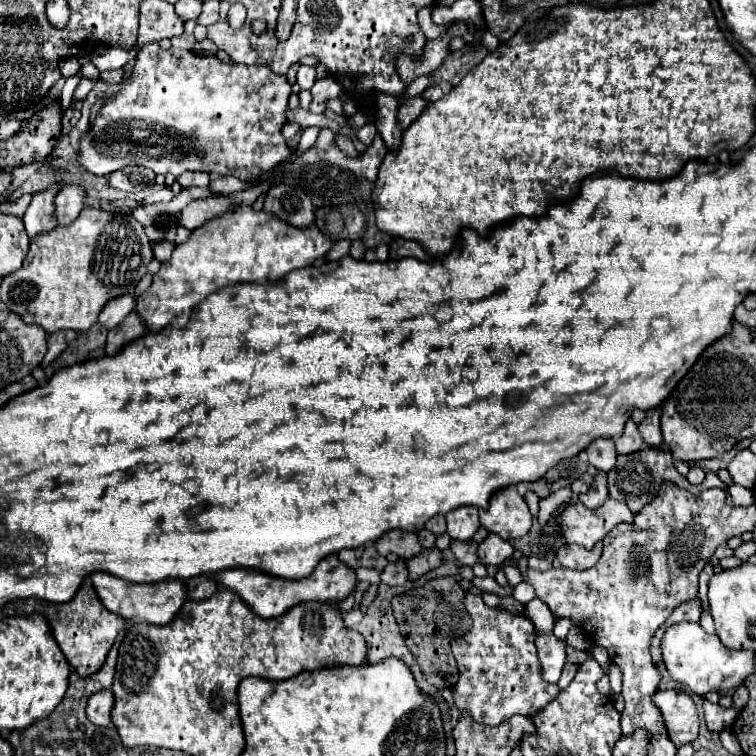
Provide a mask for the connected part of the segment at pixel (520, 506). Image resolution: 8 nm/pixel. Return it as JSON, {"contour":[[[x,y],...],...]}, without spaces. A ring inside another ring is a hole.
{"contour":[[[515,487],[493,495],[489,507],[485,511],[479,509],[479,519],[489,533],[495,533],[503,539],[523,537],[531,527],[529,507],[523,497],[519,497]]]}

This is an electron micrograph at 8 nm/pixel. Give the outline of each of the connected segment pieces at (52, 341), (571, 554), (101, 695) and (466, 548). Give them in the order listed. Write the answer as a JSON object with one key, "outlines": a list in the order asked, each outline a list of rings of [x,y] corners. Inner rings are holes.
{"outlines":[[[[57,331],[57,333],[49,335],[49,337],[47,337],[49,349],[47,349],[47,355],[45,355],[45,359],[43,359],[43,367],[51,365],[51,363],[67,349],[67,345],[69,345],[75,337],[77,337],[75,331]]],[[[601,541],[593,549],[585,549],[581,545],[565,545],[557,551],[557,559],[567,569],[589,569],[599,561],[601,549],[603,549]]],[[[99,691],[89,697],[87,703],[87,717],[99,727],[107,727],[111,723],[111,709],[113,709],[113,693]]],[[[451,541],[451,551],[455,555],[455,559],[461,565],[473,567],[479,557],[477,557],[477,543],[475,541]]]]}

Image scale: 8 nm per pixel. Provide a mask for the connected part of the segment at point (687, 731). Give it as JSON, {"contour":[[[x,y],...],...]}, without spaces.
{"contour":[[[659,691],[653,695],[655,705],[661,709],[671,741],[681,747],[693,743],[699,733],[699,715],[689,693],[681,691]]]}

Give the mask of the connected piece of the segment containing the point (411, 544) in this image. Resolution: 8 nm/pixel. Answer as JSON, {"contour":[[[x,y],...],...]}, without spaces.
{"contour":[[[395,529],[395,531],[389,531],[385,533],[379,541],[377,541],[377,551],[381,555],[387,555],[387,553],[397,553],[401,559],[409,559],[409,557],[415,557],[417,553],[421,553],[421,545],[419,545],[419,539],[415,533],[409,533],[409,531],[401,531],[401,529]]]}

